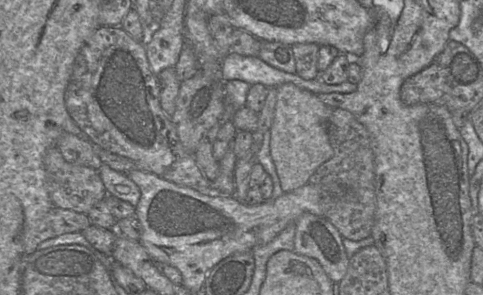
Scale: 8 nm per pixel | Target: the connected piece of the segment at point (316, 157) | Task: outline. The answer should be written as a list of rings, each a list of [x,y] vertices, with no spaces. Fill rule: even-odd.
[[[289,82],[277,87],[275,113],[269,130],[270,154],[284,193],[292,192],[308,184],[315,170],[333,156],[328,137],[328,123],[333,109],[325,105],[316,94],[293,83]]]

